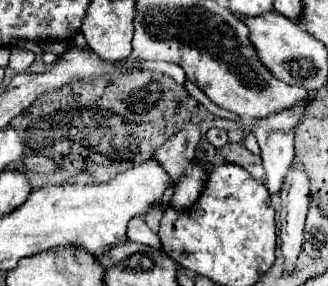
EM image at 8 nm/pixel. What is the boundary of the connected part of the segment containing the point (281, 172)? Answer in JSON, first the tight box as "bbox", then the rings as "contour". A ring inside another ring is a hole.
{"bbox":[254,101,310,195],"contour":[[[300,101],[290,109],[260,119],[254,127],[254,137],[260,145],[260,155],[266,169],[266,187],[270,195],[280,191],[282,179],[294,161],[294,135],[298,123],[304,121],[308,105],[310,103]]]}

